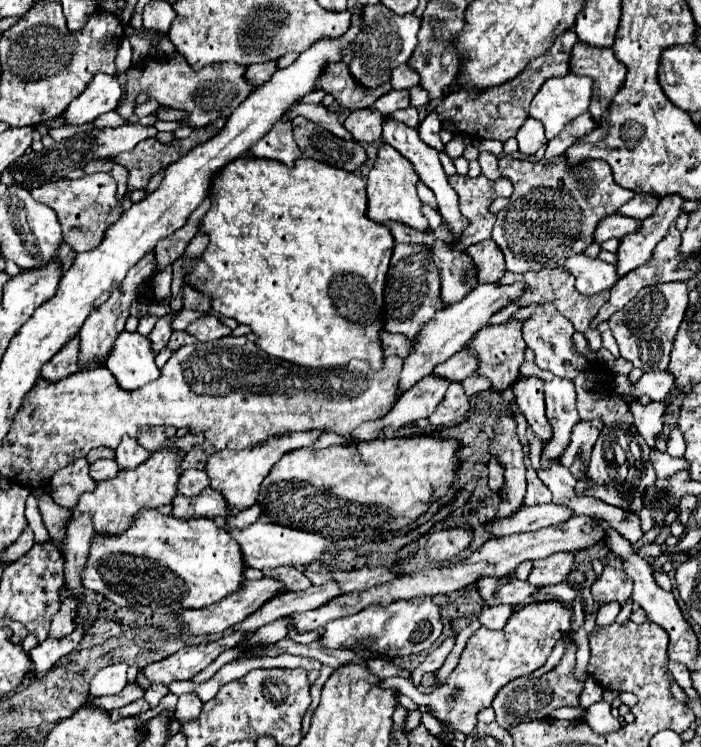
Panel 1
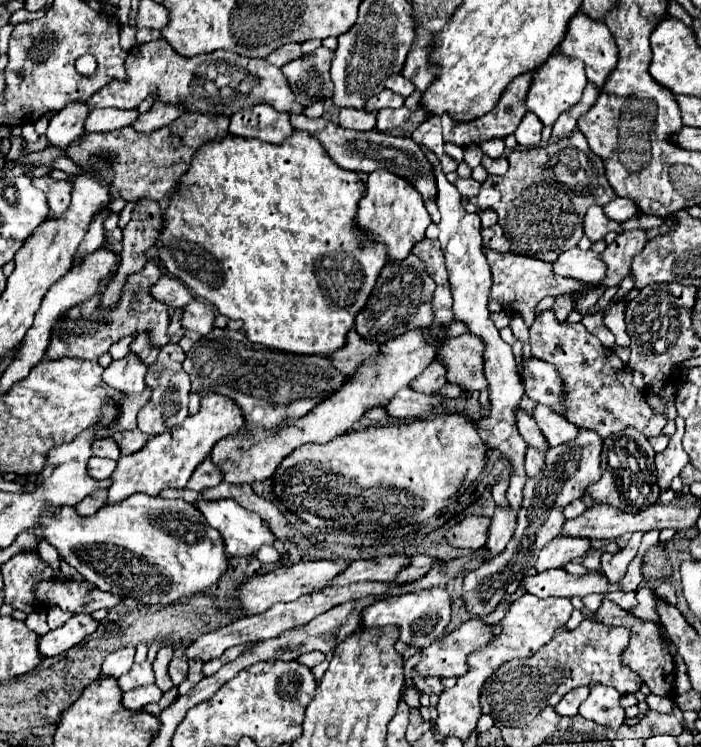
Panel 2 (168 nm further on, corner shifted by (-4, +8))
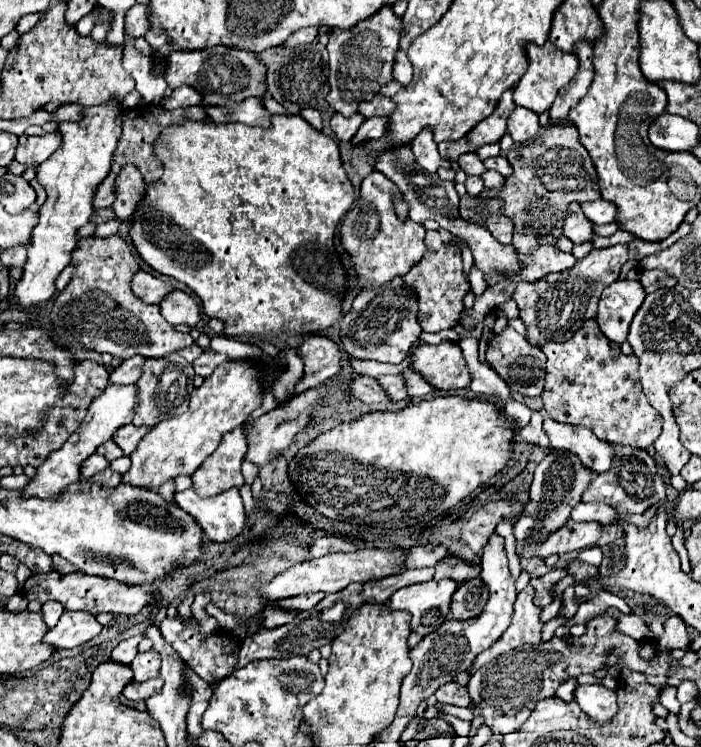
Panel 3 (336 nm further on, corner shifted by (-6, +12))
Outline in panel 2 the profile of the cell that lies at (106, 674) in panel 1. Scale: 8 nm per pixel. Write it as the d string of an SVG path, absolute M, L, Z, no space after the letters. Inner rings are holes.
M126 646L120 648L116 652L112 652L102 666L102 676L112 676L118 678L122 674L126 674L134 664L134 646Z

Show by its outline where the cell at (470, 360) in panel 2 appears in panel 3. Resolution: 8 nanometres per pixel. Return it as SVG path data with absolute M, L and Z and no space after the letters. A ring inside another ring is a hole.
M448 340L436 344L436 346L430 346L430 344L418 346L418 350L414 350L414 354L412 354L412 370L416 370L418 374L422 374L438 390L468 388L470 380L472 380L470 374L468 374L468 370L466 370L462 348L458 346L458 342L448 342Z

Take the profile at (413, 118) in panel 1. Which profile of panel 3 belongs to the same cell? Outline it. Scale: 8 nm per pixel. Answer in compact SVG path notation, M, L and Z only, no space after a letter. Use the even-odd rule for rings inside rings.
M372 116L368 118L362 126L360 126L360 132L356 132L356 136L352 138L352 144L358 144L358 142L364 142L364 140L370 140L370 138L380 138L386 134L388 130L388 118L384 116Z

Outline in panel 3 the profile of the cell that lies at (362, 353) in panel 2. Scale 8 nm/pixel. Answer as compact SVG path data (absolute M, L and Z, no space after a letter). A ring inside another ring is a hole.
M308 336L298 346L298 354L304 358L304 378L296 386L296 394L320 386L340 370L342 350L328 336Z

